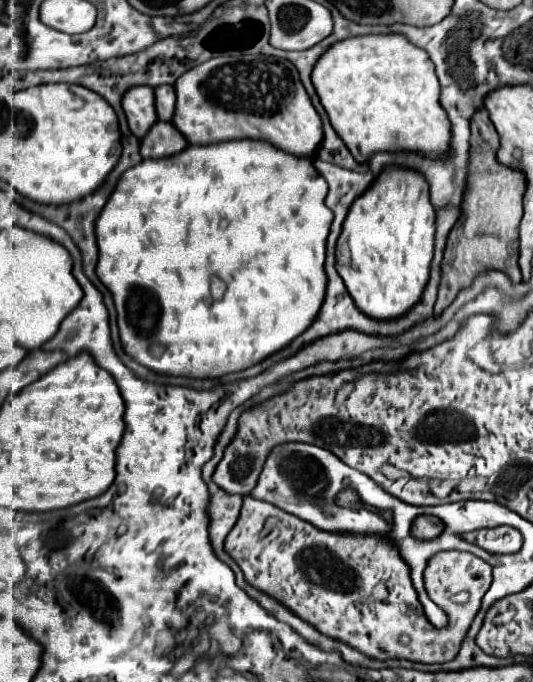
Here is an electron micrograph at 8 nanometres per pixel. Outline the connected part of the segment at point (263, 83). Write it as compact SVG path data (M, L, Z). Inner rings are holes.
M218 56L184 72L176 84L172 124L190 144L214 144L236 138L264 138L296 156L314 156L322 140L322 122L300 82L294 64L274 56Z

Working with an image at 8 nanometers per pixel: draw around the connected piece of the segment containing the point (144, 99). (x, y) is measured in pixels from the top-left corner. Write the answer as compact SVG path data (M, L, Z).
M134 86L124 94L124 114L128 118L128 126L136 138L144 138L148 126L156 122L154 108L154 90L150 86Z

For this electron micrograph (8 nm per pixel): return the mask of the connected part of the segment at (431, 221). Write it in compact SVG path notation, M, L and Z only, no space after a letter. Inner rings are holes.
M386 166L376 182L352 202L336 242L336 270L364 314L388 320L420 300L430 274L434 230L436 210L430 202L430 186L416 170Z

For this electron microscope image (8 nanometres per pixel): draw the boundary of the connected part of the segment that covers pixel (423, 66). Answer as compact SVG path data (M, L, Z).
M366 34L352 36L332 44L312 68L312 82L320 104L324 106L332 128L344 140L348 150L358 162L366 162L380 150L416 150L428 158L446 156L450 142L450 122L440 106L440 86L434 74L434 64L428 54L412 46L402 34Z

